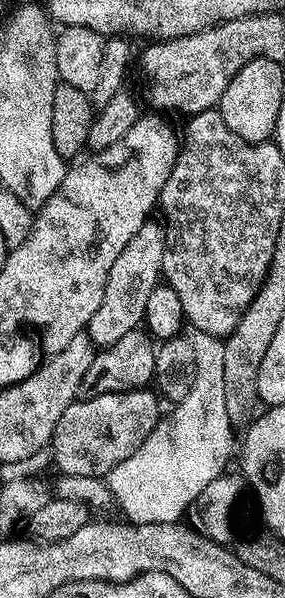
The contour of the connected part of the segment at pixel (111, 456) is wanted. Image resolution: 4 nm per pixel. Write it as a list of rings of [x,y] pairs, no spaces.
[[[149,387],[75,400],[64,414],[60,414],[60,422],[56,422],[52,449],[53,463],[59,468],[58,472],[63,476],[105,478],[113,468],[120,466],[120,462],[124,462],[124,458],[136,454],[136,450],[144,446],[144,438],[152,434],[164,412],[158,400],[159,393]]]

